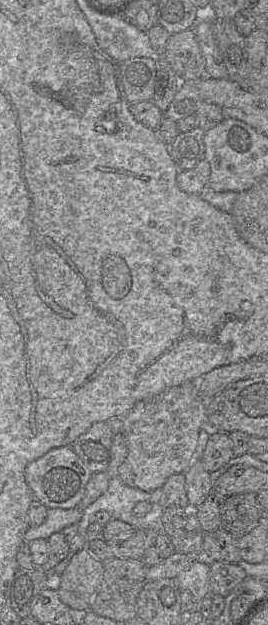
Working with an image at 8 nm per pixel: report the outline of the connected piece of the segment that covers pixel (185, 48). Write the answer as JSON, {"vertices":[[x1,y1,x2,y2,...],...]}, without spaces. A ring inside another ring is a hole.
{"vertices":[[194,29,170,34,164,57,181,82,196,82,205,76,205,60]]}

